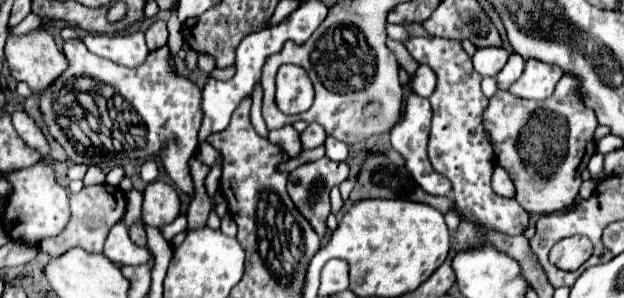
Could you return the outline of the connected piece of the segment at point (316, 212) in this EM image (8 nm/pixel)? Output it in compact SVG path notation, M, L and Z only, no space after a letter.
M322 157L320 161L304 163L288 175L288 193L296 209L312 223L312 227L320 237L326 233L326 217L330 215L330 189L346 181L348 175L350 175L350 167L346 163L338 163L328 157Z

